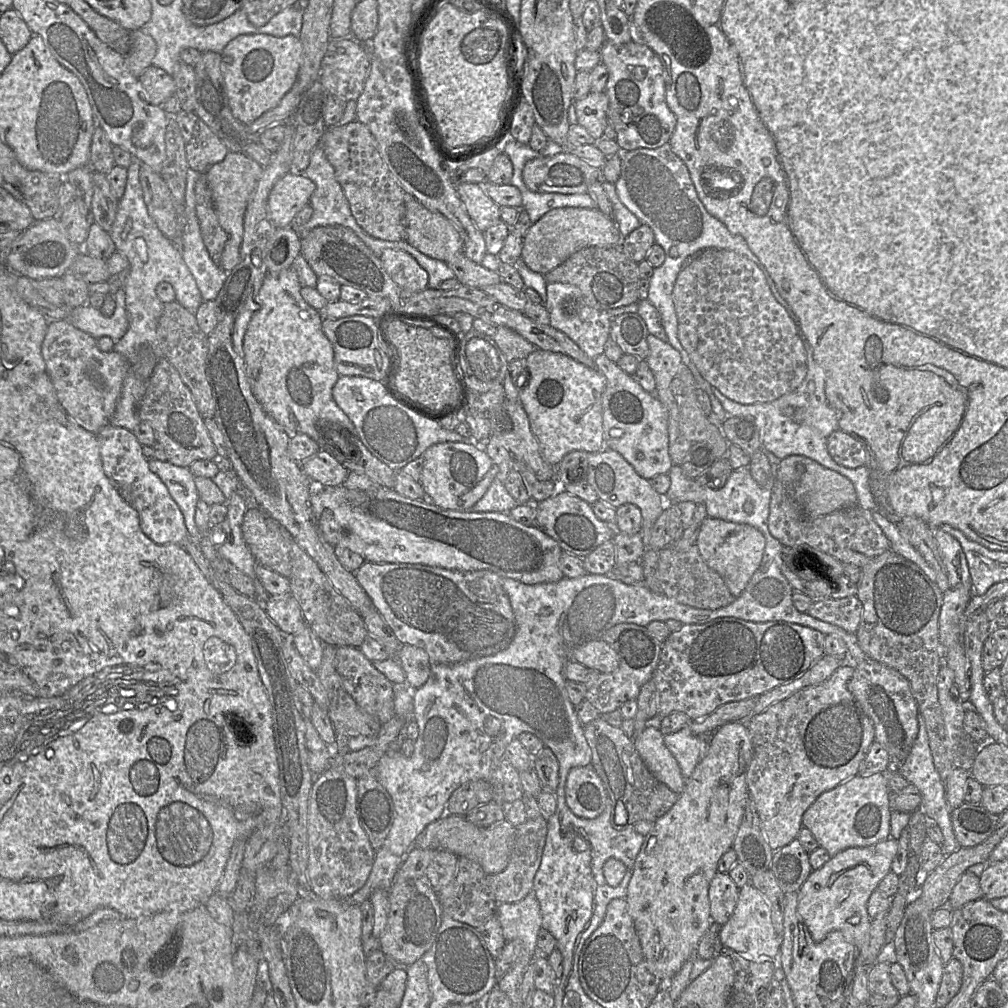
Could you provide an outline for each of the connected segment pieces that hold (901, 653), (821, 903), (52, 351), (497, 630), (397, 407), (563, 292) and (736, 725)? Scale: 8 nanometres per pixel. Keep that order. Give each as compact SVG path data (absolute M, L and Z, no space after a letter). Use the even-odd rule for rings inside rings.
M889 549L861 567L857 598L863 610L855 633L868 658L897 670L908 681L925 723L935 769L944 783L955 767L944 745L945 729L938 702L937 677L943 665L938 620L943 592L914 562Z
M887 838L867 847L847 848L819 869L812 870L798 891L797 913L803 919L814 942L823 941L832 931L840 931L857 952L870 941L871 918L867 912L870 895L891 871L898 841Z
M66 320L49 323L41 352L56 396L72 419L95 434L110 424L123 381L130 369L128 360L114 350L101 351L95 338Z
M365 561L354 574L397 639L425 650L431 665L494 655L506 649L515 636L514 613L501 583L504 577L494 572Z
M339 376L332 389L332 398L354 425L355 432L364 447L378 460L395 472L399 472L410 461L421 457L432 445L443 442L463 442L484 449L485 442L478 442L473 437L465 438L455 430L443 429L438 422L421 417L394 401L384 390L381 381L361 376Z
M548 283L545 307L550 315L550 325L566 334L591 359L604 353L610 336L612 317L606 310L587 305L580 289L567 283Z
M728 722L716 729L713 734L708 738L708 747L705 754L695 767L692 775L688 779L686 779L684 790L679 795L678 800L667 813L665 813L662 817L657 819L656 822L654 822L653 828L650 833L645 836L644 843L636 858L634 869L632 872L632 878L628 884L625 900L628 906L628 913L633 920L634 927L639 937L644 956L649 965L649 970L656 977L660 978L663 981L664 986L681 969L683 964L688 959L695 956L698 944L700 943L700 941L708 931L710 925L712 924L710 915L710 900L708 895L709 887L712 879L717 873L718 862L720 858L726 851L732 848L733 841L736 837L743 818L747 799L749 799L750 797L746 782L746 775L752 756L752 742L745 722Z

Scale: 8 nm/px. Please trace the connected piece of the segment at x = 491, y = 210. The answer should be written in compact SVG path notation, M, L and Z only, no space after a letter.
M462 183L456 186L456 191L475 226L481 232L500 220L501 207L483 191L479 184Z

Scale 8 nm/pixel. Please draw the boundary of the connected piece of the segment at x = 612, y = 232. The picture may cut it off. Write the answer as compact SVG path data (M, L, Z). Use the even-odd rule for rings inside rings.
M556 208L531 225L523 237L520 259L532 271L545 275L583 248L591 246L613 248L621 246L623 239L615 221L599 209Z

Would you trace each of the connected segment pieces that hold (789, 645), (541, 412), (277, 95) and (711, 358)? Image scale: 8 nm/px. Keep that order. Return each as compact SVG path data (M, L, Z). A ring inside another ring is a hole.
M726 616L703 624L683 624L663 642L652 679L660 695L658 715L685 713L692 721L702 719L729 702L757 698L777 686L802 676L825 654L825 635L816 629L785 621L752 622Z
M536 349L527 358L528 376L519 401L527 413L530 428L540 444L542 456L557 467L572 451L597 453L604 446L602 395L606 378L562 353Z
M242 34L221 53L221 71L233 115L248 125L276 107L293 87L301 66L302 43L294 35Z
M708 248L689 258L679 272L673 301L681 345L702 377L741 404L774 401L798 388L807 374L806 351L792 318L774 298L758 266L732 250Z

